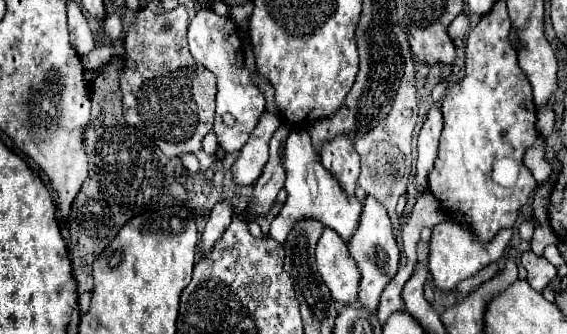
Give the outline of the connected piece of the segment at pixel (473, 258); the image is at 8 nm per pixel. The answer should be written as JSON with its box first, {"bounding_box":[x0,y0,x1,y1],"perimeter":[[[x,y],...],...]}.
{"bounding_box":[427,219,513,291],"perimeter":[[[445,219],[439,225],[435,225],[431,241],[429,241],[429,257],[427,257],[427,265],[429,265],[435,287],[439,287],[443,291],[451,291],[457,287],[457,283],[461,279],[475,275],[479,269],[483,269],[491,261],[499,259],[511,241],[511,235],[513,235],[513,229],[501,229],[491,243],[481,245],[471,231],[467,231],[461,223],[453,221],[453,219]]]}

